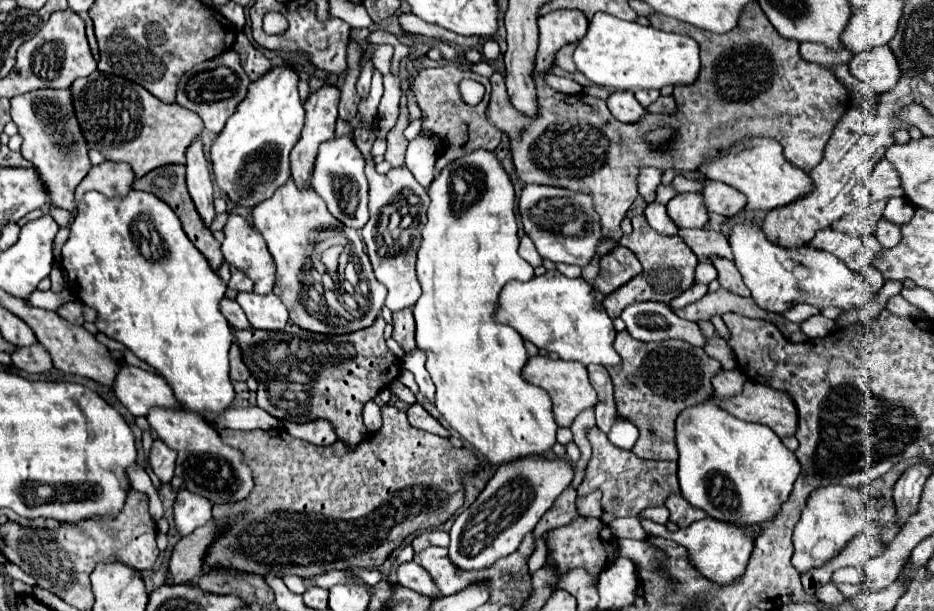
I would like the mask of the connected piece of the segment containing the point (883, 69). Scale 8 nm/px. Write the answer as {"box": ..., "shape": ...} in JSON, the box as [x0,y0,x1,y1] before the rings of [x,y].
{"box":[849,46,901,94],"shape":[[[877,46],[869,52],[855,54],[855,58],[849,62],[849,72],[873,88],[875,94],[889,92],[901,78],[897,60],[889,46]]]}

